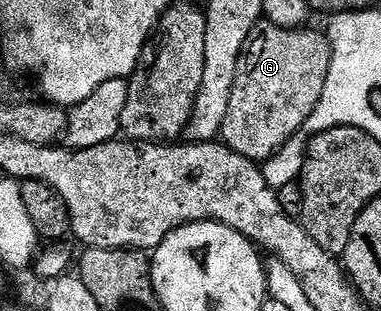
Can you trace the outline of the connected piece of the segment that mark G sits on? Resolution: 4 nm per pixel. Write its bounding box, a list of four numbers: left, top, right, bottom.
[220,23,330,162]

